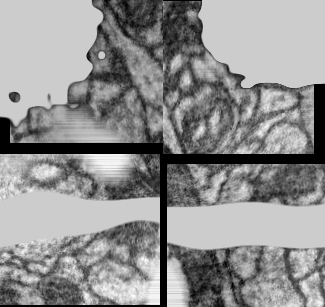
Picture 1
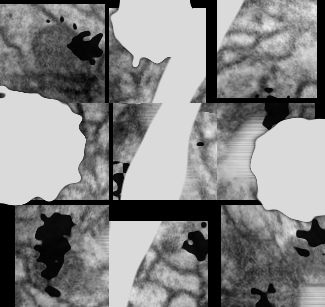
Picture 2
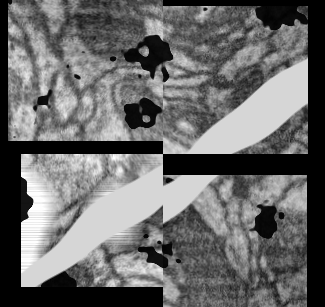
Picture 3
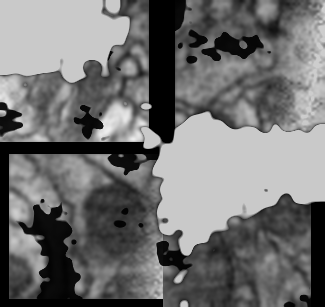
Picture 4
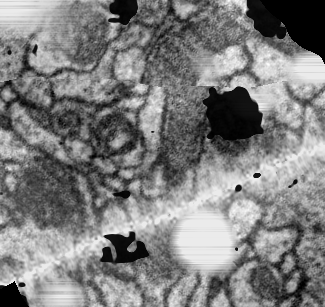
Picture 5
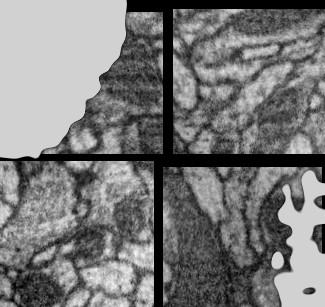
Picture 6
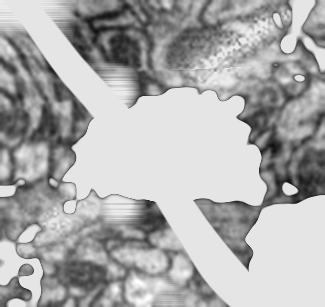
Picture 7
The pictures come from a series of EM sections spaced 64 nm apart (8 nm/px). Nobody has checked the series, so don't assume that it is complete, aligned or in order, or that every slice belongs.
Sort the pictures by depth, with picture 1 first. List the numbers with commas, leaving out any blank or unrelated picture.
1, 7, 5, 3, 6, 4, 2

